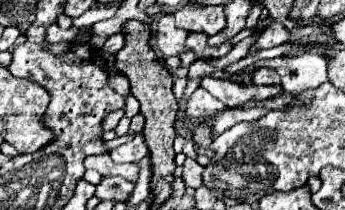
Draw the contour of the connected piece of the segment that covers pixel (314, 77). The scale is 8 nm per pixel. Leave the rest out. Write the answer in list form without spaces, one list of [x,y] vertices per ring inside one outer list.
[[[301,54],[289,58],[263,59],[244,70],[269,67],[281,74],[281,86],[285,92],[299,92],[305,88],[317,88],[327,82],[327,60],[315,54]]]

